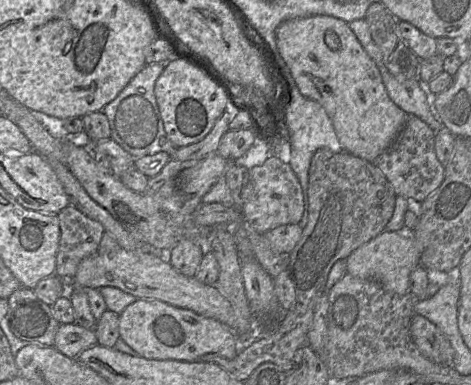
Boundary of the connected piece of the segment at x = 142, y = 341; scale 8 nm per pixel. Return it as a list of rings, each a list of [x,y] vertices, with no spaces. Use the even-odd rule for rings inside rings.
[[[136,299],[119,314],[119,338],[145,359],[196,361],[207,354],[232,359],[240,350],[237,335],[220,321],[156,299]]]

